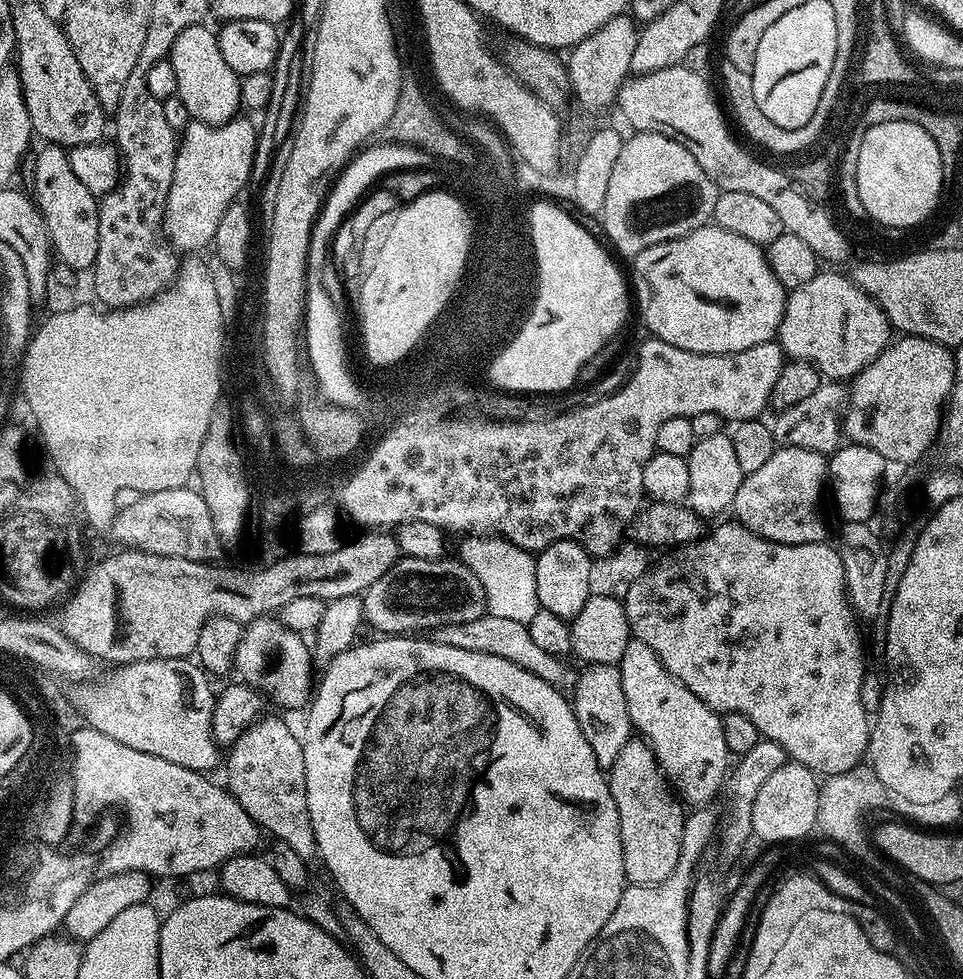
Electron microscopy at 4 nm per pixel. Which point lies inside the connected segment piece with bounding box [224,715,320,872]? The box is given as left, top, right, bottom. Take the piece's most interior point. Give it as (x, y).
(266, 774)

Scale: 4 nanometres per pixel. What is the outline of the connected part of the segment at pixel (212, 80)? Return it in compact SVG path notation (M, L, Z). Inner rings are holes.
M195 24L190 26L190 30L182 30L182 34L174 38L170 59L178 74L176 95L186 104L192 120L201 120L203 124L224 124L237 119L241 111L241 77L230 70L230 66L226 66L213 29L208 29L204 24Z

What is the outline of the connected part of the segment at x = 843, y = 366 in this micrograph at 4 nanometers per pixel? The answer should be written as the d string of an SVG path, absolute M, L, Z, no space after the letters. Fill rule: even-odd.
M840 270L817 271L806 286L787 293L778 333L778 343L788 360L805 360L832 382L848 382L878 354L894 336L886 314L854 281Z

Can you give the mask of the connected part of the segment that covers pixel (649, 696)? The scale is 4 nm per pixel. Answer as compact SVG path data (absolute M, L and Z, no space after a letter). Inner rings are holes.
M631 639L626 646L626 654L622 654L618 665L622 678L622 694L626 694L626 706L630 710L630 722L633 729L647 742L650 750L654 750L654 758L660 763L664 777L674 789L677 797L688 806L708 806L716 795L721 795L730 771L730 753L726 746L726 738L722 734L724 721L721 713L714 711L698 694L690 694L678 678L671 676L662 666L662 662L646 646L646 642Z

